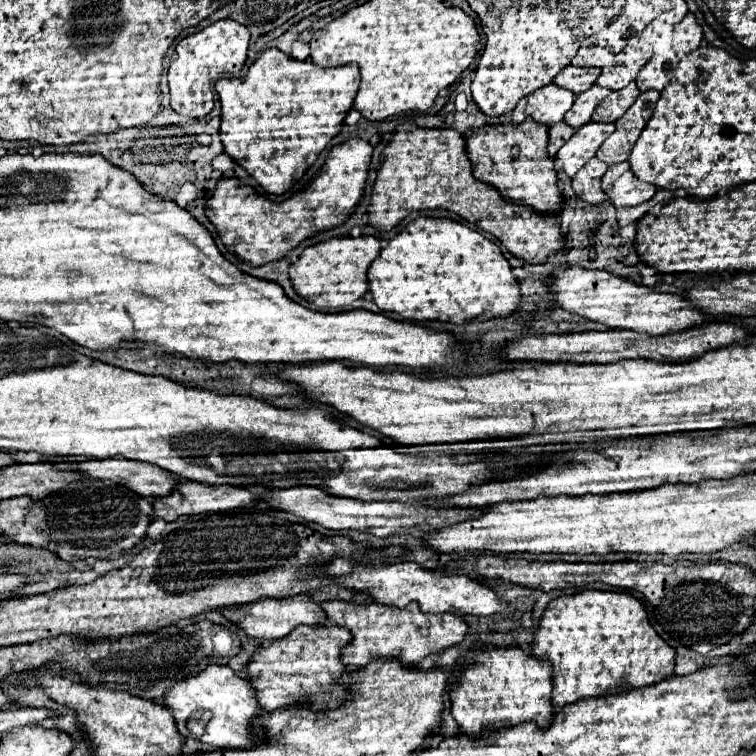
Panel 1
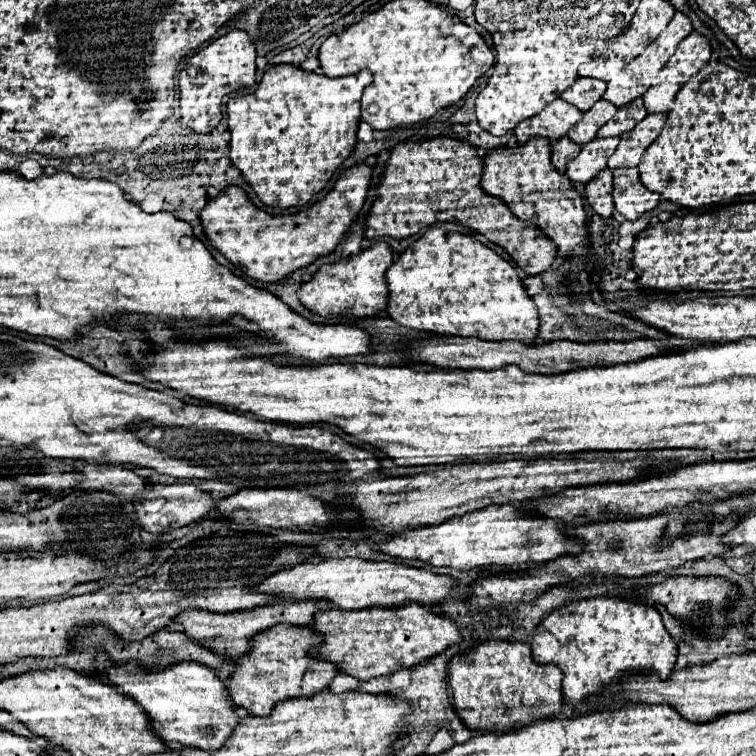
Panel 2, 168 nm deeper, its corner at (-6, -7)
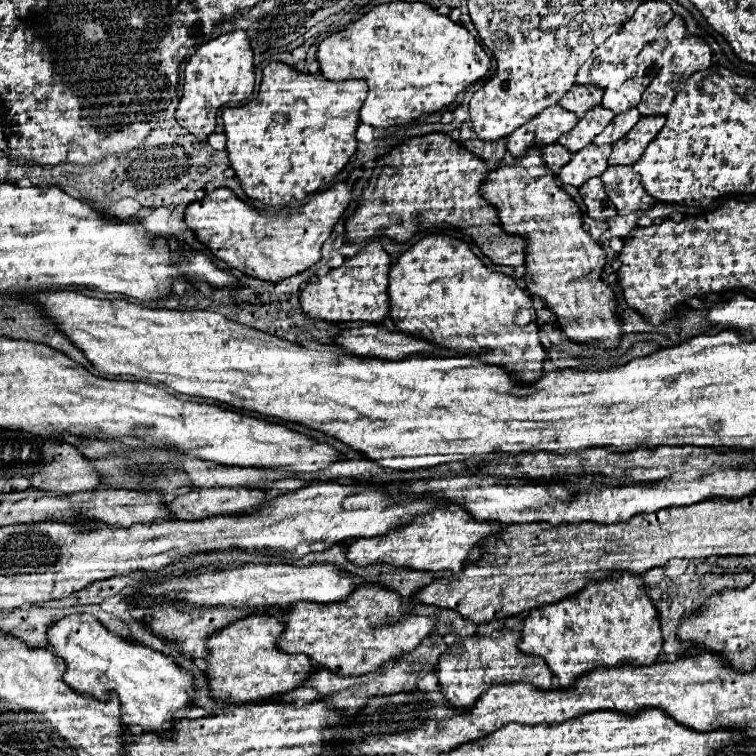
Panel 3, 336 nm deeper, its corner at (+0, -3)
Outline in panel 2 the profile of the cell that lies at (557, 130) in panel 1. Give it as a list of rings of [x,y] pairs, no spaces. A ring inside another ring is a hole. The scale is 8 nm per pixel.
[[[561,137],[553,143],[553,155],[551,155],[551,161],[555,165],[555,169],[559,171],[565,171],[565,165],[575,159],[581,151],[581,145],[575,145],[575,141],[571,141],[569,137]]]

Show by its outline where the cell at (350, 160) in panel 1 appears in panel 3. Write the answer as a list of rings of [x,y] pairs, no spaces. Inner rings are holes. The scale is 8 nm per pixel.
[[[335,183],[321,195],[313,195],[311,201],[305,203],[299,213],[293,213],[285,219],[273,215],[271,219],[251,209],[231,189],[219,187],[207,193],[201,201],[187,205],[185,223],[195,233],[195,237],[229,267],[239,269],[241,273],[255,279],[279,283],[291,275],[309,269],[321,259],[321,245],[331,235],[335,223],[347,209],[349,201],[351,185]]]

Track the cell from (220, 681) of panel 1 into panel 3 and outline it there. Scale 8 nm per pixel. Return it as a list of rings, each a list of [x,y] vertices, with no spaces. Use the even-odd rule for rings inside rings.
[[[67,615],[53,621],[47,631],[47,643],[53,655],[65,663],[63,681],[73,687],[75,693],[101,701],[107,701],[109,693],[117,695],[121,703],[121,723],[125,727],[165,733],[169,723],[175,723],[173,713],[191,705],[195,695],[193,677],[175,665],[171,657],[111,633],[93,615]]]

